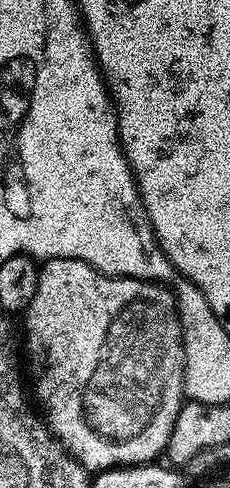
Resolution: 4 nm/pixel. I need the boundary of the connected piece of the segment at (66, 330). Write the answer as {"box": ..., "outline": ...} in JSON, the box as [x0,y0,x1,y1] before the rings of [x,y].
{"box":[22,258,186,472],"outline":[[[49,258],[40,266],[40,275],[38,276],[38,292],[34,292],[34,300],[30,300],[27,310],[23,311],[22,319],[24,318],[24,338],[22,334],[22,346],[28,349],[28,366],[32,369],[32,382],[30,378],[30,390],[36,393],[36,398],[40,401],[39,409],[42,411],[42,417],[52,433],[52,437],[68,451],[71,457],[75,458],[77,462],[84,465],[85,470],[89,472],[99,472],[102,470],[114,470],[122,466],[142,466],[145,464],[152,464],[157,461],[156,458],[165,453],[168,448],[168,441],[170,440],[170,432],[174,432],[174,420],[178,420],[178,412],[181,406],[186,401],[184,393],[184,337],[180,332],[180,313],[176,310],[176,295],[172,293],[171,289],[160,285],[158,282],[143,282],[137,278],[125,278],[123,276],[113,276],[111,274],[104,274],[101,270],[94,269],[90,264],[86,264],[77,258]]]}

